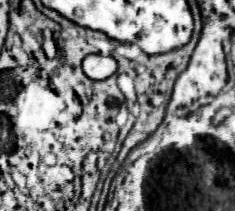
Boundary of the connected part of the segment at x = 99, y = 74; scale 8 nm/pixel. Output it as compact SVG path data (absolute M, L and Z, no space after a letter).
M90 54L82 62L82 70L90 80L106 80L116 72L116 60L112 56Z

